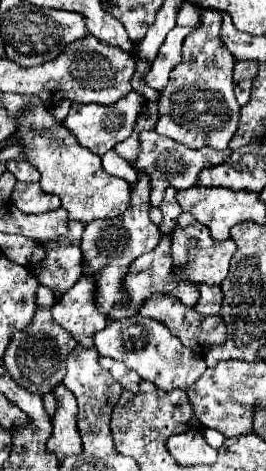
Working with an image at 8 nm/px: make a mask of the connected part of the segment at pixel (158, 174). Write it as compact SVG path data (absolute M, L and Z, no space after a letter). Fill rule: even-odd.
M142 131L140 133L140 153L138 159L134 161L134 169L146 173L150 177L152 183L152 191L150 191L150 201L154 207L158 207L162 203L164 191L166 187L174 187L174 189L190 189L194 187L194 183L198 181L198 173L206 167L212 165L220 165L230 157L230 149L226 151L214 151L210 147L202 147L202 149L190 149L186 145L176 143L174 139L162 137L156 131Z

